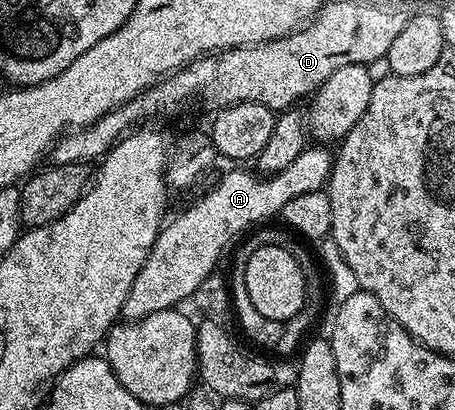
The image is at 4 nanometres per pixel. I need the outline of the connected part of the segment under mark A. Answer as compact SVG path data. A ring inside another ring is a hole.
M307 146L303 154L299 154L299 158L291 162L291 166L287 166L287 170L279 170L264 178L253 170L227 173L206 196L162 227L143 270L139 270L131 286L131 294L127 294L127 302L123 302L121 316L132 322L142 320L152 312L177 308L184 300L186 303L199 282L203 282L207 274L215 271L221 251L240 232L245 232L252 224L261 224L272 216L280 217L283 206L287 206L291 198L299 198L299 194L320 192L328 185L334 158L334 153L329 151L325 146Z

